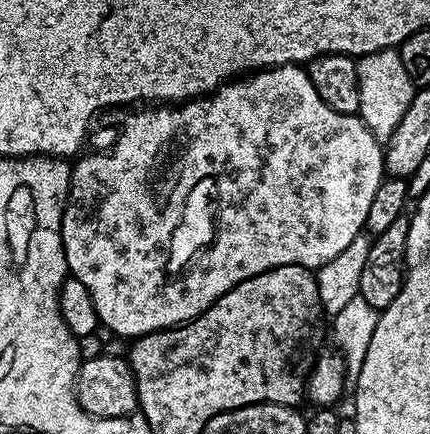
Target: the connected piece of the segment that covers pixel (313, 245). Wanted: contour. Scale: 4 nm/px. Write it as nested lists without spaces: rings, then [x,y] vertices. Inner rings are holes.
[[[294,64],[261,68],[221,84],[215,92],[194,100],[176,102],[171,106],[136,106],[125,112],[128,113],[120,120],[120,133],[105,152],[81,155],[75,161],[77,164],[71,165],[72,181],[60,223],[70,276],[86,286],[99,323],[116,336],[135,338],[148,332],[159,332],[162,328],[187,324],[201,316],[218,298],[222,298],[222,294],[238,287],[246,278],[254,278],[266,270],[291,264],[315,270],[330,262],[330,258],[338,258],[338,254],[342,254],[342,250],[346,250],[346,246],[365,231],[370,202],[374,202],[374,194],[378,194],[378,186],[386,178],[381,141],[370,134],[359,115],[330,110],[330,106],[318,98],[318,90],[314,90],[314,82],[310,82],[307,71]]]

